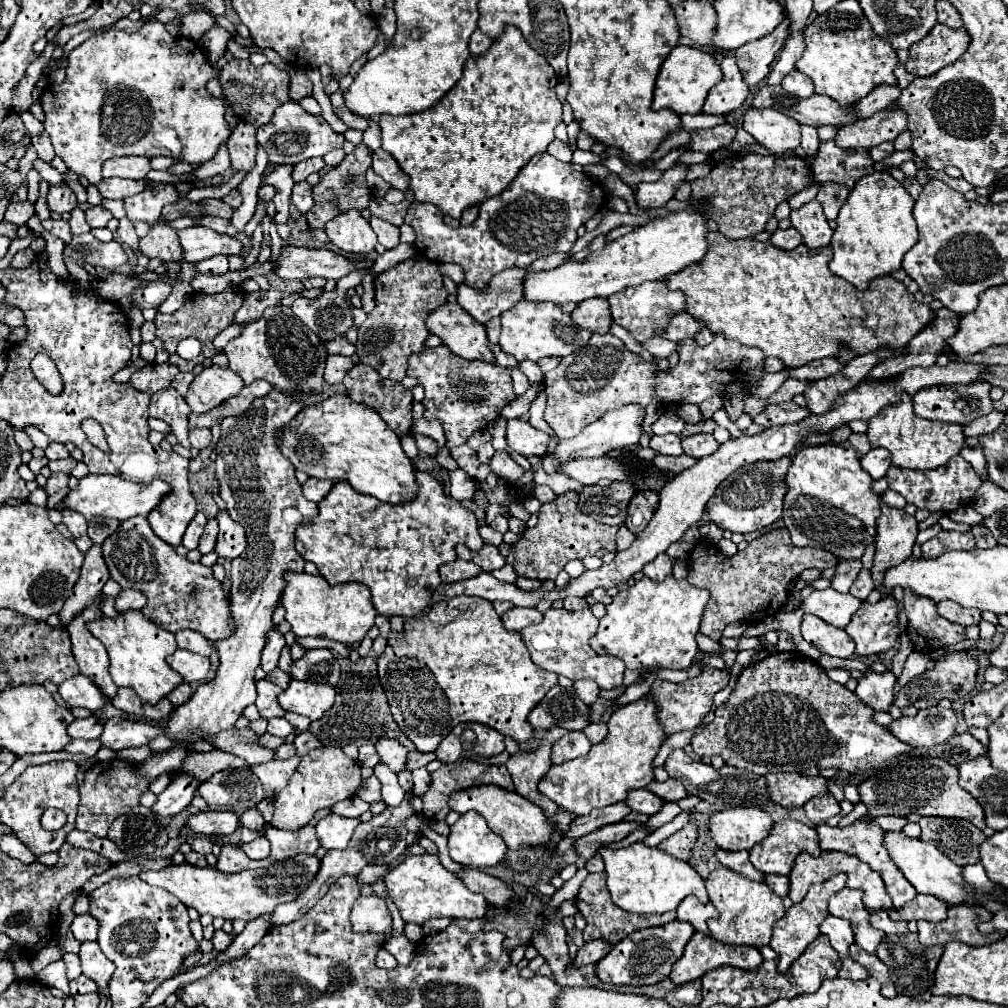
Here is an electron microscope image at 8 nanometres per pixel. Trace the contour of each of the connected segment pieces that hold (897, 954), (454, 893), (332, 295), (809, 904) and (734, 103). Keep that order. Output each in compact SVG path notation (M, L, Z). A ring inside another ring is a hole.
M906 934L906 938L886 936L882 940L882 944L878 946L876 956L888 966L890 978L896 984L898 994L910 996L914 1000L930 1000L932 998L932 988L934 988L934 974L936 974L936 966L942 958L942 952L944 952L942 946L922 948L916 934Z
M434 854L408 856L400 866L384 876L384 882L400 910L404 922L424 924L430 918L482 918L488 902L480 894L470 892L452 872L448 872Z
M364 268L364 272L352 272L338 280L332 292L324 292L320 298L296 298L292 304L292 312L314 330L318 336L334 338L338 334L346 334L352 326L350 304L346 302L346 290L358 286L366 274L374 274L372 268Z
M838 874L822 884L814 884L810 886L806 898L800 904L794 904L792 908L786 910L786 914L774 924L774 932L772 932L772 942L770 946L774 948L774 952L778 954L778 972L786 972L788 966L806 950L808 944L812 944L818 934L820 934L820 924L826 920L828 916L828 900L832 894L840 892L842 886L846 886L846 876Z
M726 54L722 60L722 72L724 78L720 84L716 84L706 102L704 102L704 112L706 114L726 114L736 108L740 108L748 96L748 86L742 80L742 74L736 66L736 58L732 54Z

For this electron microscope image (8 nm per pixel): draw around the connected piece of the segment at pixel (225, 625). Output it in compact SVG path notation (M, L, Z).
M134 516L122 522L118 530L104 540L102 550L112 580L122 588L144 592L148 602L142 614L162 630L178 632L180 628L192 628L212 642L230 634L228 598L220 582L212 576L212 570L176 554L170 544L152 532L146 518Z

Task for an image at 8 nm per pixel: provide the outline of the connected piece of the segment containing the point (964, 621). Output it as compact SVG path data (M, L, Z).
M954 600L938 602L938 614L950 622L956 622L962 626L970 626L970 624L980 622L980 610L978 608L964 608L964 606L956 604Z

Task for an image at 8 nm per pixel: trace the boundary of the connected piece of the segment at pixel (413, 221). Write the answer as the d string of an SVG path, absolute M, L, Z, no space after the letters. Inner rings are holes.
M542 152L534 156L514 178L510 188L494 198L488 198L486 202L480 204L478 218L470 226L460 226L460 228L450 228L442 220L442 212L436 206L422 204L422 202L412 202L408 212L406 212L406 224L410 224L416 232L416 248L420 254L432 262L454 262L462 266L464 270L464 284L474 288L474 290L486 290L490 284L490 278L506 268L518 266L530 266L534 260L554 254L554 252L570 252L570 248L576 242L576 230L586 224L596 210L604 204L604 198L594 198L594 180L586 176L584 172L572 170L570 164L564 164L556 160L552 154Z

